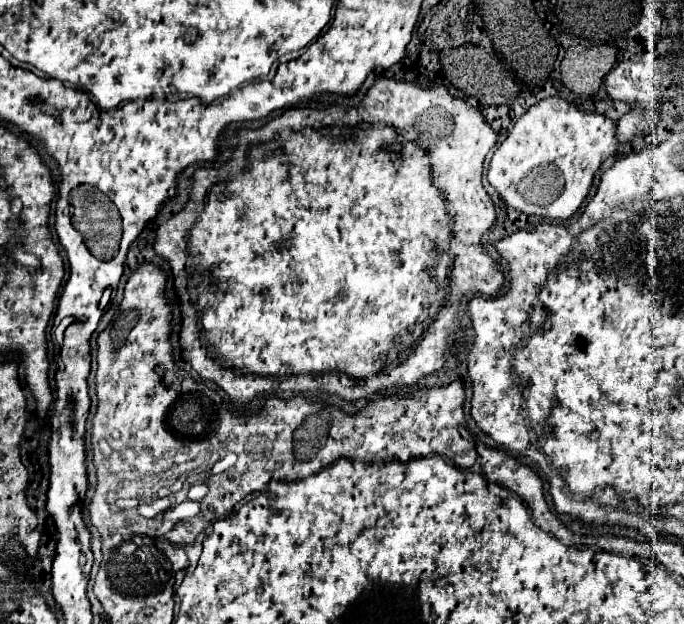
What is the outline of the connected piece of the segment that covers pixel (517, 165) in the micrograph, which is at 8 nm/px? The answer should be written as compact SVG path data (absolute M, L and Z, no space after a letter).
M560 96L540 100L510 130L490 160L488 182L506 206L528 216L568 220L586 200L602 162L618 148L616 124L602 114L584 114Z

